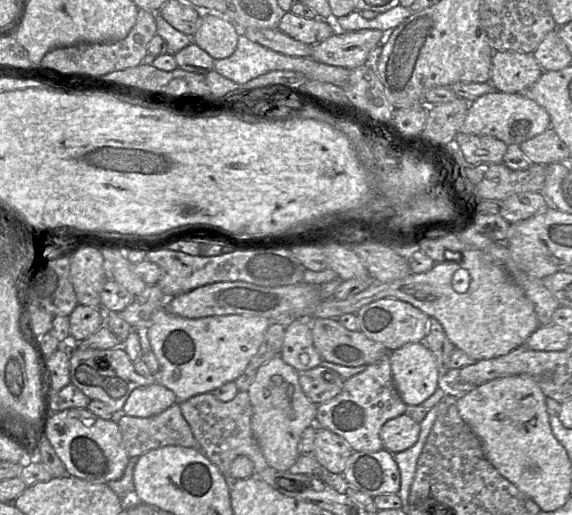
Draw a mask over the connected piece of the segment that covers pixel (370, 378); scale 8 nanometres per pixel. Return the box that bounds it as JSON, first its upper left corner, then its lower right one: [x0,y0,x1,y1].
[315,353,406,452]

